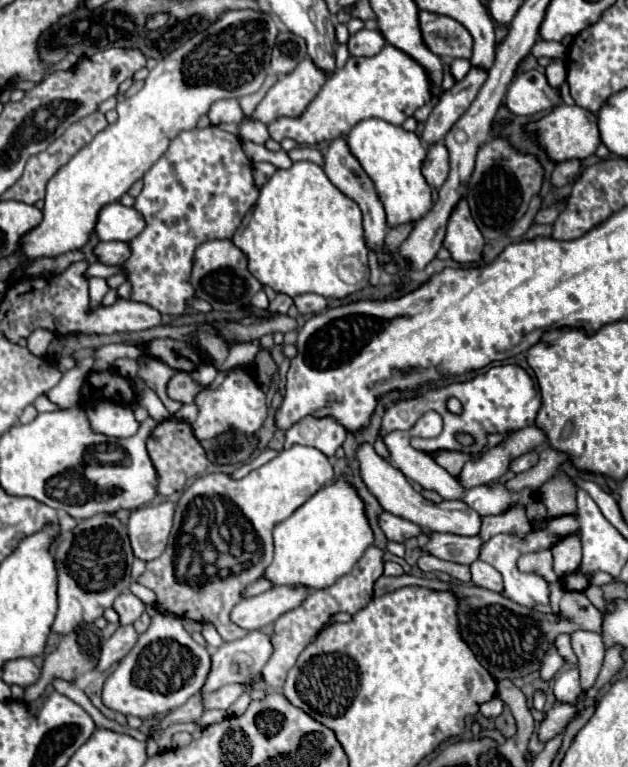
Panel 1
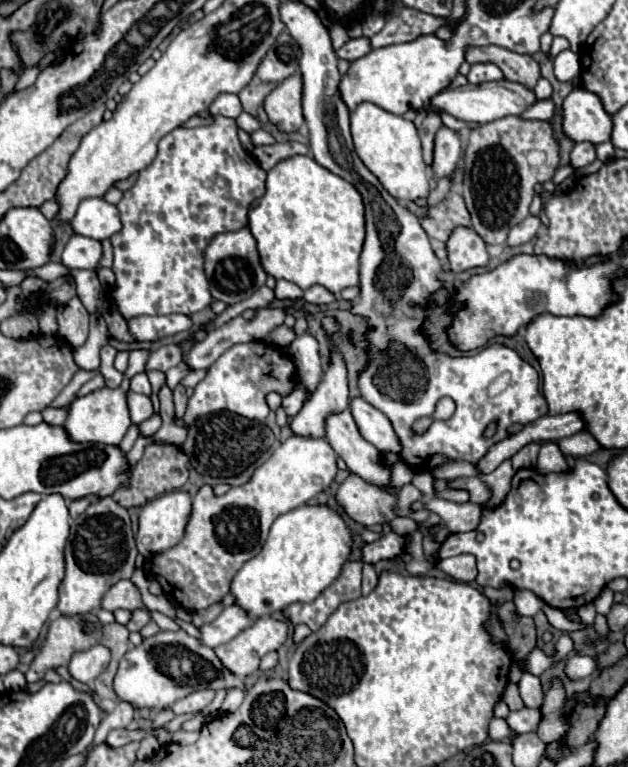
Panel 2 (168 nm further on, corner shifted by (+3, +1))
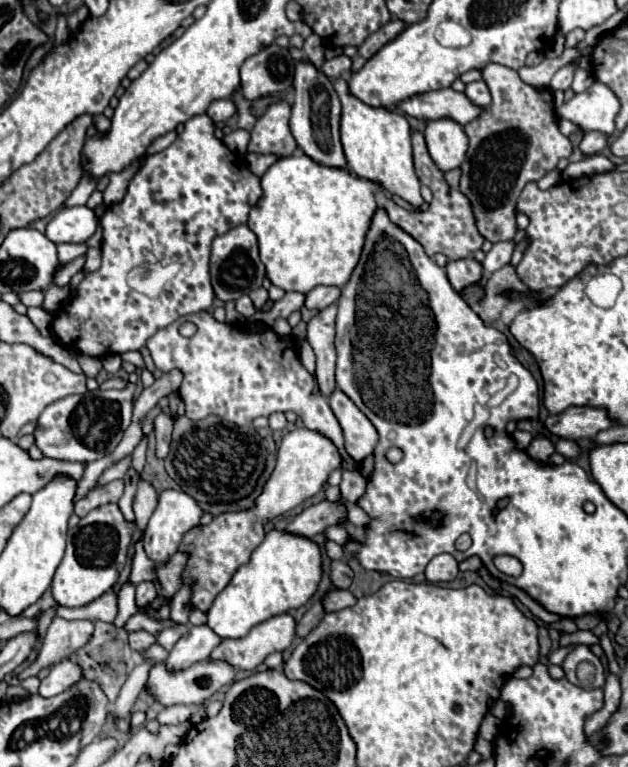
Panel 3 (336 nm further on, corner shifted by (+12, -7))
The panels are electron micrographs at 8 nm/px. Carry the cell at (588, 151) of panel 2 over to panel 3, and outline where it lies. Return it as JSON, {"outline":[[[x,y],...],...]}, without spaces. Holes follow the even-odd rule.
{"outline":[[[597,131],[585,133],[583,135],[583,141],[579,143],[581,153],[587,155],[587,157],[589,155],[595,155],[595,153],[601,153],[605,147],[607,147],[607,137],[603,133],[597,133]]]}

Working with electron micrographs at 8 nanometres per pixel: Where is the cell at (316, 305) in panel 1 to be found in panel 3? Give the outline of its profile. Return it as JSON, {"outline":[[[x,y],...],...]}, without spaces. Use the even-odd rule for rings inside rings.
{"outline":[[[323,285],[313,287],[313,291],[309,291],[305,295],[305,307],[323,311],[331,303],[335,303],[339,299],[339,295],[341,295],[341,291],[337,287],[323,287]]]}

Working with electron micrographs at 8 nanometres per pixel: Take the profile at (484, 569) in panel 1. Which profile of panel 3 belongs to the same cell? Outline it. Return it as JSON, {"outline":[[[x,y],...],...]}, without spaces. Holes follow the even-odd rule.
{"outline":[[[447,553],[433,557],[425,569],[425,577],[431,583],[449,583],[457,577],[457,573],[459,573],[459,563],[455,561],[453,555]]]}

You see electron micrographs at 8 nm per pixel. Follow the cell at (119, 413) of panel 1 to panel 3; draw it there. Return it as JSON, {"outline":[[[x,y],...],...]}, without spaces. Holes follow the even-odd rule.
{"outline":[[[133,389],[121,391],[93,391],[85,395],[69,395],[51,403],[39,415],[39,427],[35,429],[35,441],[45,457],[65,459],[65,461],[97,461],[115,451],[119,445],[123,431],[131,423],[131,407],[133,407]]]}

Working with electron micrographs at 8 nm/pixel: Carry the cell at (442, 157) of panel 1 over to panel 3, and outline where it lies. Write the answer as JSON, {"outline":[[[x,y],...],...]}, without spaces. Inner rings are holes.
{"outline":[[[451,119],[429,121],[425,129],[425,141],[429,155],[439,171],[447,173],[463,163],[467,151],[467,135],[459,123]]]}

